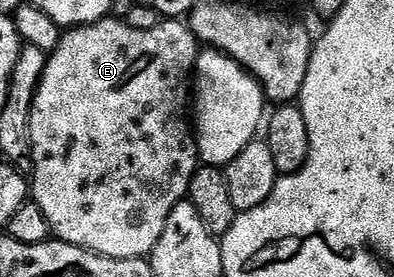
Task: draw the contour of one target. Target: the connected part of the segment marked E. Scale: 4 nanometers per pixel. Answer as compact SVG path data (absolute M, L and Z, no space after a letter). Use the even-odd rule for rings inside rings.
M107 17L95 23L85 23L82 27L69 28L56 49L49 52L46 68L36 89L36 97L32 101L30 161L34 176L31 174L28 182L32 201L40 209L40 213L44 213L44 221L48 221L51 236L57 242L76 245L109 259L146 259L153 251L156 241L160 241L160 233L164 233L164 225L168 225L172 209L189 196L190 182L200 166L196 135L187 115L188 100L192 95L190 82L200 44L190 32L189 26L182 21L160 21L156 29L132 29L121 18L114 18Z

